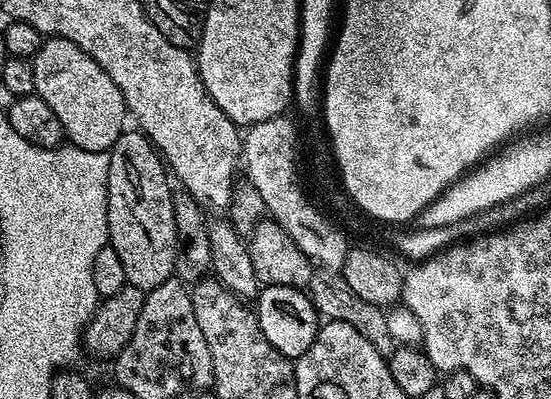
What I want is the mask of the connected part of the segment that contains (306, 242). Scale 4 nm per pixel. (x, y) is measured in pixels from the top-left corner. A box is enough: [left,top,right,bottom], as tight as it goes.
[243,115,351,271]

